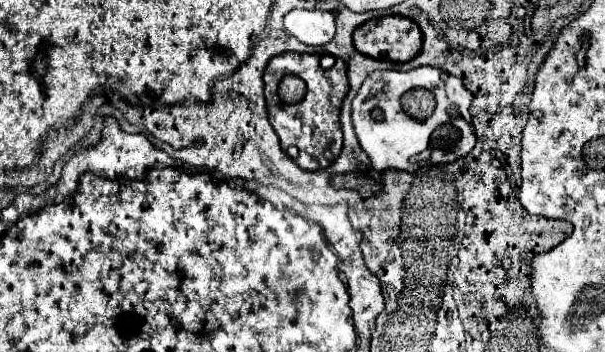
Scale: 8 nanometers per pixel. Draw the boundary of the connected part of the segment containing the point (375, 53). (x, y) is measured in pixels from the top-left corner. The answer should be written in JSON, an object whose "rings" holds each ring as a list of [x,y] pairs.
{"rings":[[[384,16],[356,28],[354,46],[360,54],[376,60],[408,62],[422,48],[422,32],[408,18]]]}

